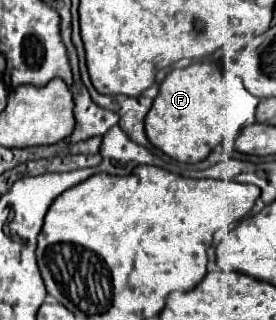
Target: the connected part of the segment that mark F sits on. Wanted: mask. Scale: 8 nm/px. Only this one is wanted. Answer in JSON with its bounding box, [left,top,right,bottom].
[145,34,259,164]

